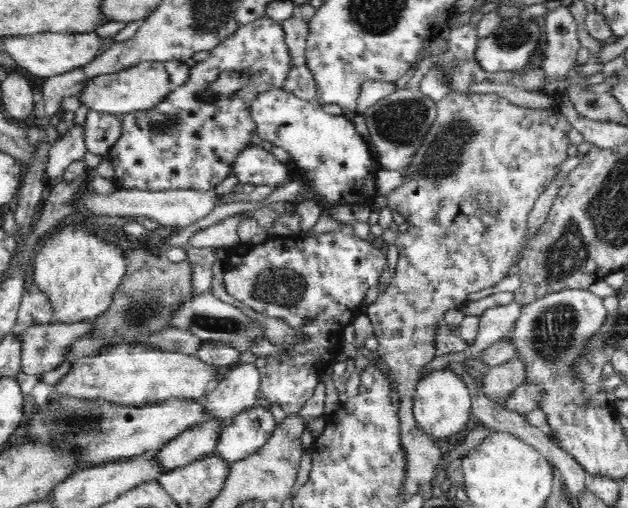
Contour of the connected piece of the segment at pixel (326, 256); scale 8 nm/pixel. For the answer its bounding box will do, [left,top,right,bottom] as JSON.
[222,223,386,413]

